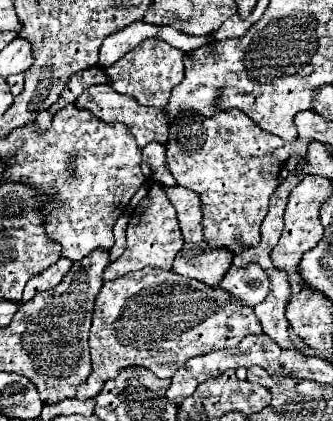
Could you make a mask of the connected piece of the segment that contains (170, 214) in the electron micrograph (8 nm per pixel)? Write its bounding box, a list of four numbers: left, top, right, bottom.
[104,183,184,281]

